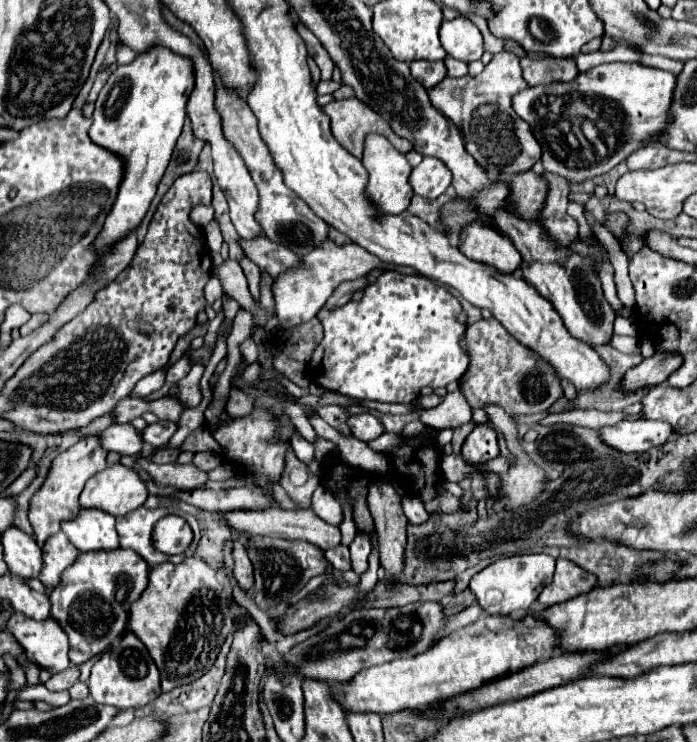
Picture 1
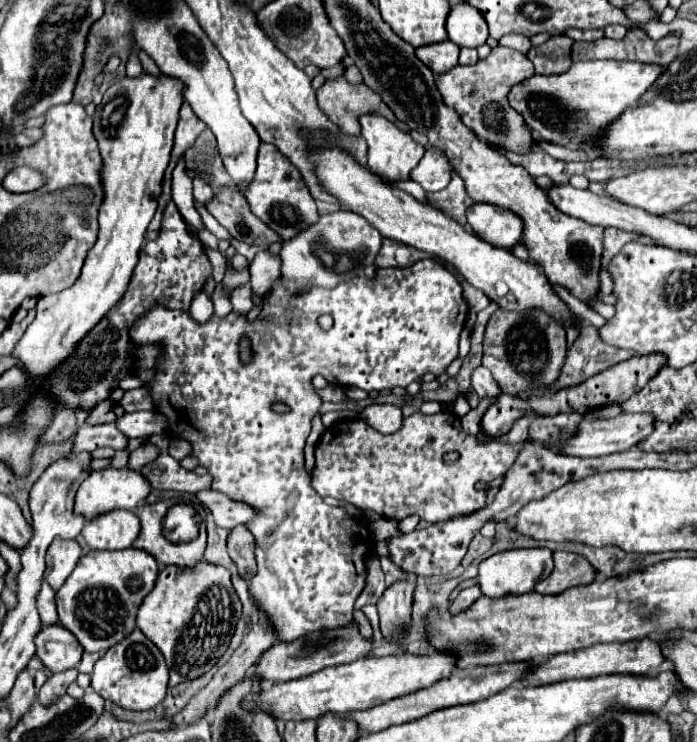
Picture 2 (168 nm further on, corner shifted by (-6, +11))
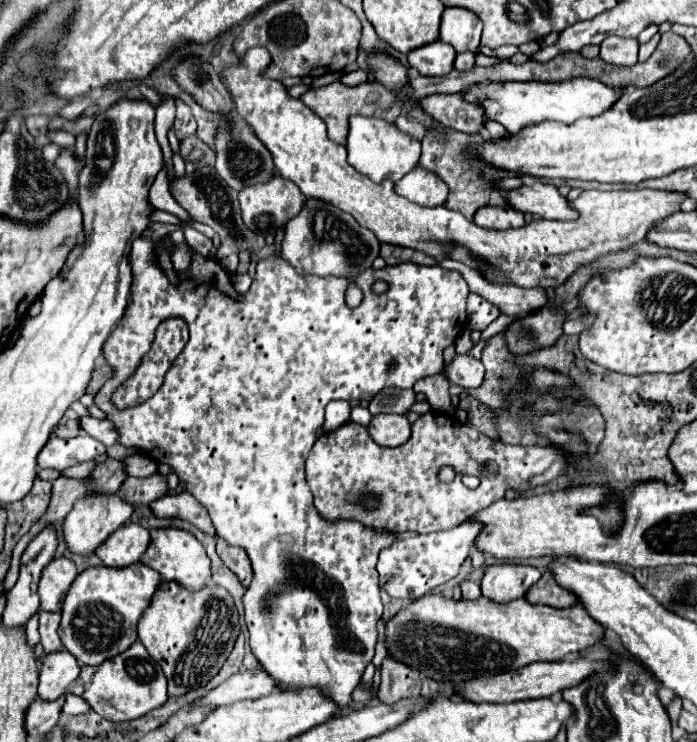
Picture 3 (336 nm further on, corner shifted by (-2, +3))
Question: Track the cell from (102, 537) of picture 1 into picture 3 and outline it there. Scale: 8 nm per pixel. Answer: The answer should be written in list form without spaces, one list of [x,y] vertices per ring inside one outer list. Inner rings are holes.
[[[128,521],[120,529],[116,529],[116,533],[112,533],[112,537],[108,537],[108,541],[100,545],[100,549],[96,549],[96,555],[108,567],[126,567],[140,561],[148,543],[148,529]]]

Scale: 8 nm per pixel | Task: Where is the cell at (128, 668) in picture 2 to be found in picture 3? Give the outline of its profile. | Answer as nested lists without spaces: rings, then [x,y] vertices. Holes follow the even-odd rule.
[[[136,641],[124,653],[104,661],[92,677],[92,685],[82,695],[88,705],[110,721],[132,721],[142,717],[144,713],[158,709],[166,703],[166,677],[162,667],[150,657],[146,647]]]

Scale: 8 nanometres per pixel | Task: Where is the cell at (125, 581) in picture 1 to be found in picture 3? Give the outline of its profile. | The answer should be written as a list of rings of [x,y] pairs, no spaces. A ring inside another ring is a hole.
[[[142,563],[124,569],[108,569],[106,565],[100,565],[82,571],[72,583],[72,589],[68,589],[68,597],[64,597],[60,611],[60,639],[64,649],[70,651],[78,663],[94,667],[126,651],[138,639],[136,623],[150,605],[160,581],[160,575]]]

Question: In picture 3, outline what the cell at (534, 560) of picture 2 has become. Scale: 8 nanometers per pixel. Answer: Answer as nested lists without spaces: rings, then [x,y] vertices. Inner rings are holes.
[[[492,565],[486,567],[482,577],[482,595],[496,603],[514,601],[526,595],[526,591],[536,583],[542,572],[538,567],[530,565]]]

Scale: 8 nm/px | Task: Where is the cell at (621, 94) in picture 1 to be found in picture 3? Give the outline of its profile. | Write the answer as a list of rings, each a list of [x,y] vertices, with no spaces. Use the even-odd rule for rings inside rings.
[[[572,77],[546,83],[482,83],[468,87],[468,91],[464,91],[464,97],[466,101],[478,101],[484,105],[488,119],[502,123],[510,133],[520,133],[524,125],[536,125],[544,121],[574,123],[580,117],[598,117],[600,113],[608,111],[620,99],[620,95],[624,95],[624,91],[628,89],[608,87],[602,81],[588,77]]]

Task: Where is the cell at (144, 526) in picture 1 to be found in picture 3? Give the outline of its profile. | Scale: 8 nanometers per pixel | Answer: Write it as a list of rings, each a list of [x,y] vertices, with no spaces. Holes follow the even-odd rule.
[[[150,529],[152,545],[148,545],[148,553],[140,559],[144,565],[152,567],[166,581],[178,581],[188,589],[200,589],[210,583],[210,559],[202,547],[202,543],[190,533],[182,529]]]

